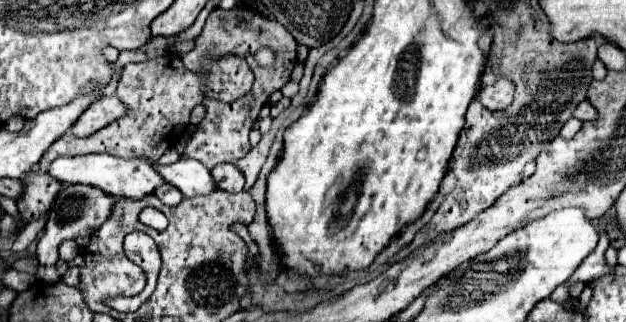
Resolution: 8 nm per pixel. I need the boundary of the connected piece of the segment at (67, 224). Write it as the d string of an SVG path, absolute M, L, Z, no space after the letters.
M64 185L58 197L54 199L54 205L50 209L50 219L46 223L46 235L38 241L38 271L36 279L42 283L60 283L60 273L56 271L58 261L58 245L66 239L90 237L110 215L110 207L114 207L112 195L106 195L104 191L98 191L96 187L84 187L84 185Z

